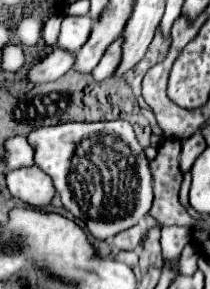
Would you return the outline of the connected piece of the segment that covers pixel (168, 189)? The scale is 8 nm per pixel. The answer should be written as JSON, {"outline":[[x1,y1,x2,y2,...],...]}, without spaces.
{"outline":[[166,139,158,147,158,157,150,163,154,179,154,203,150,215,156,217,162,225,164,225,164,215,168,215,166,225,194,223,186,207,178,201,178,191,182,183,180,145,182,145,180,139]]}

